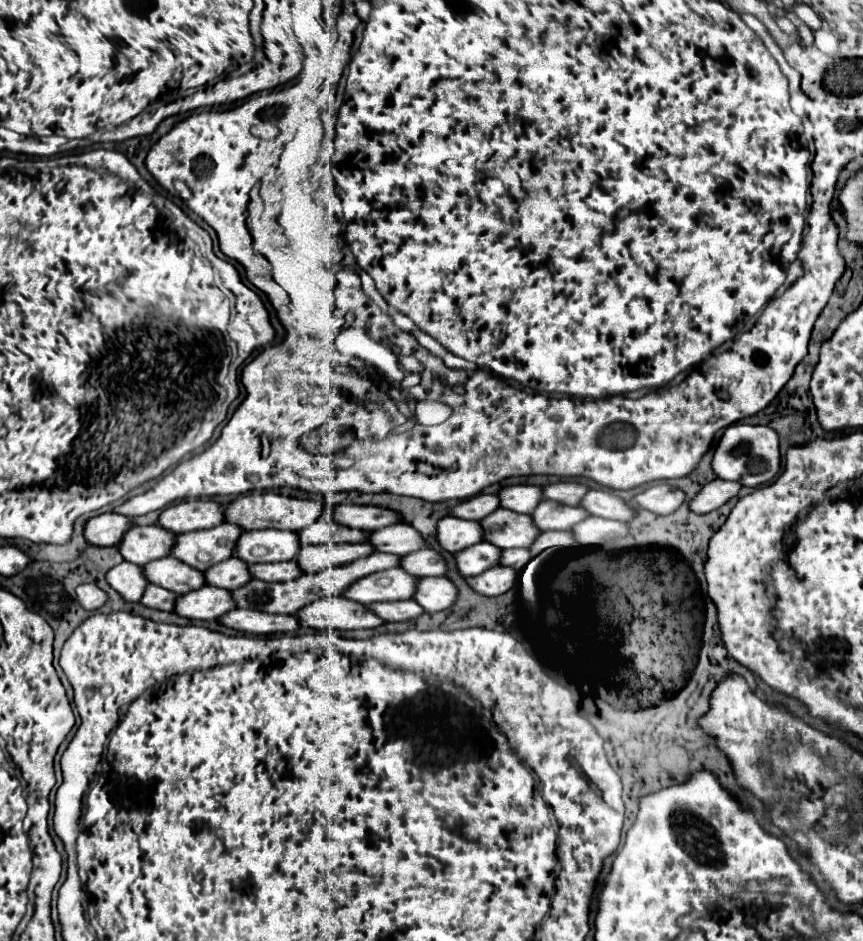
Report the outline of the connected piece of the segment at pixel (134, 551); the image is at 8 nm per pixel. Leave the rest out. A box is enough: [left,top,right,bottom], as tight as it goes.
[118,526,174,566]

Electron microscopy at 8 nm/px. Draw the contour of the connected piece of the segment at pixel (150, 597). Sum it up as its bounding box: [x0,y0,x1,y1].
[140,586,178,610]

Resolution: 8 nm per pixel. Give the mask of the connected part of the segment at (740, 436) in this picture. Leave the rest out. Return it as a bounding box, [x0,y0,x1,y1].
[712,424,780,488]

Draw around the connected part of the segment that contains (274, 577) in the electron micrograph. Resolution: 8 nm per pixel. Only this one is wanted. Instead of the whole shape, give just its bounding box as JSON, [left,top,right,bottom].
[250,562,300,582]

